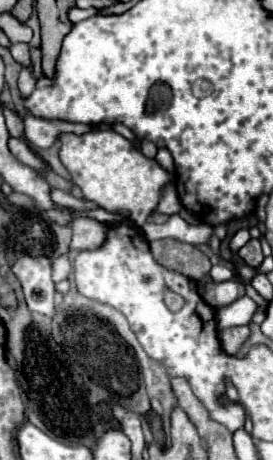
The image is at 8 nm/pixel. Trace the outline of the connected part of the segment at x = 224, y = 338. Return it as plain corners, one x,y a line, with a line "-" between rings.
242,325
242,327
232,327
232,329
224,329
218,333
220,341
222,341
222,347
226,353
230,355
236,355
242,345
248,341
250,337
250,327
248,325

